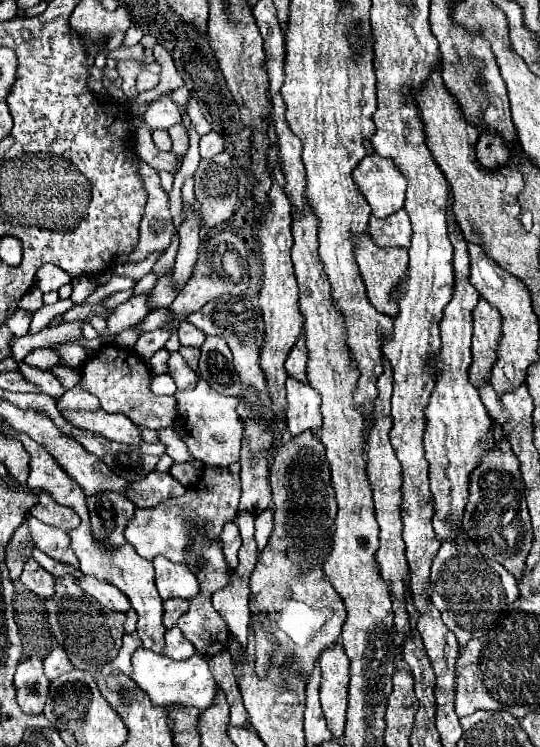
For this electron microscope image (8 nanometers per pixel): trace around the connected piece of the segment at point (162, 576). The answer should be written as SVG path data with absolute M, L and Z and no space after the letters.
M157 556L153 560L153 566L155 566L155 584L163 600L197 596L199 582L185 564L173 564L171 560Z

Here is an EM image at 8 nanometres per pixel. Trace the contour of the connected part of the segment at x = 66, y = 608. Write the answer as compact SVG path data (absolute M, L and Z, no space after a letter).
M63 576L55 580L55 596L45 602L49 612L49 624L53 630L53 636L57 638L59 646L67 652L71 664L79 670L87 670L91 674L99 674L105 666L101 662L111 662L119 648L121 638L125 634L123 612L113 612L105 606L101 606L91 596L83 594L83 590L75 584L75 576Z

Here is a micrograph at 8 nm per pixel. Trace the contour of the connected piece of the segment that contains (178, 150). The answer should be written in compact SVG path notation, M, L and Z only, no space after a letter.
M175 124L175 126L169 128L169 134L171 134L172 140L171 152L177 158L183 158L187 152L187 148L189 148L189 134L187 134L185 126L183 124Z

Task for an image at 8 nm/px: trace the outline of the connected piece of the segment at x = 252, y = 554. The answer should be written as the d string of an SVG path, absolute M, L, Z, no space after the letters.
M241 512L241 514L237 516L235 524L239 526L239 530L241 530L241 540L243 540L243 544L241 544L241 548L239 548L239 566L237 566L237 570L233 572L229 586L219 588L219 590L211 596L213 608L221 614L221 618L225 620L225 624L227 624L227 628L229 628L229 632L231 632L231 634L237 638L237 642L241 644L241 648L239 648L239 652L237 652L237 662L243 658L243 652L245 652L245 648L247 648L249 622L251 622L251 612L249 612L249 576L251 576L251 572L253 572L253 568L255 568L255 562L257 562L257 544L255 544L255 526L253 526L253 522L255 522L255 516L249 514L249 512Z

